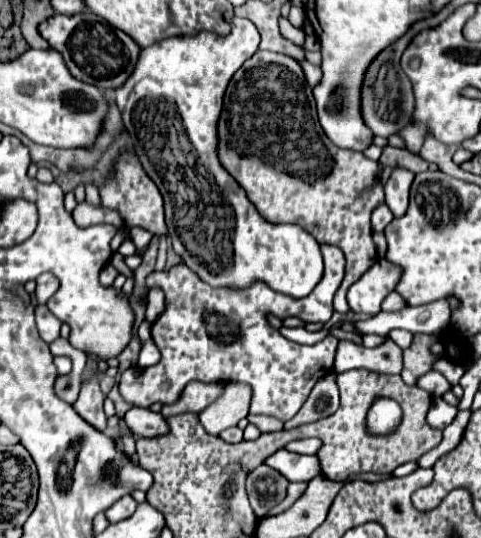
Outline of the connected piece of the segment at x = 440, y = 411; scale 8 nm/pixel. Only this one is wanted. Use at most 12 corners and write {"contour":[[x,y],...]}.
{"contour":[[434,398],[428,422],[444,430],[456,416],[456,406]]}

